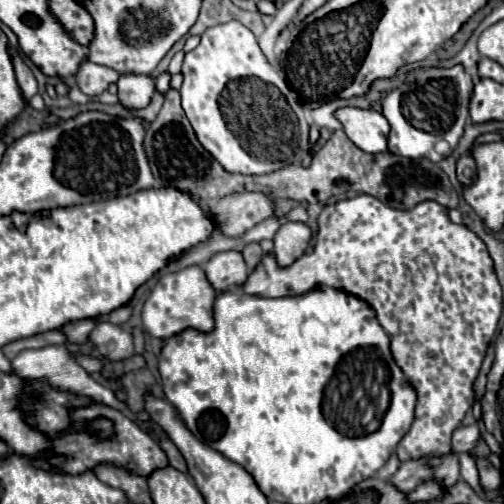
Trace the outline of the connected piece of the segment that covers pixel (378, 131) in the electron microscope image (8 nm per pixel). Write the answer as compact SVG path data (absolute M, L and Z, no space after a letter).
M343 107L337 113L347 137L367 153L389 153L389 121L379 111L363 111L355 107Z

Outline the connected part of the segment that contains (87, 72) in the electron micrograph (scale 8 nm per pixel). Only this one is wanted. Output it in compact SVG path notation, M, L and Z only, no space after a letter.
M85 59L81 65L79 65L79 71L75 73L75 81L77 81L77 87L85 93L85 95L101 95L111 83L115 83L119 79L117 71L109 69L109 67L103 67L103 65L97 65L97 63L91 63L89 59Z

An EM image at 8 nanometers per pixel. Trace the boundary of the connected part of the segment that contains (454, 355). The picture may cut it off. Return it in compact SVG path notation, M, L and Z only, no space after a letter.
M357 195L353 199L327 205L317 223L319 231L311 255L303 255L285 269L275 263L273 255L265 255L241 289L261 297L289 297L309 293L317 287L327 287L365 301L375 311L379 325L391 339L393 361L417 393L415 421L395 451L399 461L449 455L451 435L457 427L461 427L465 413L475 403L473 381L503 315L503 293L487 247L465 225L451 223L447 209L433 201L419 203L417 207L405 211L393 209L371 195Z

